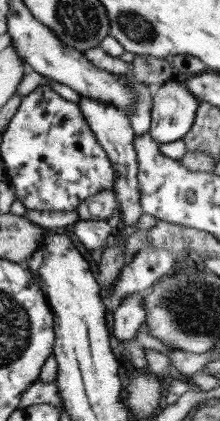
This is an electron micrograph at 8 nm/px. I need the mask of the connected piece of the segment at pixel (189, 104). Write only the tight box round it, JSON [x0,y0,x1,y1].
[149,77,199,145]

